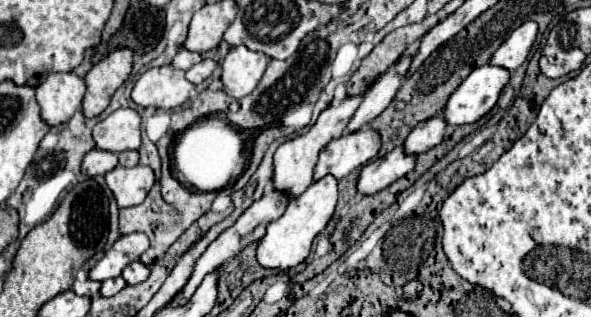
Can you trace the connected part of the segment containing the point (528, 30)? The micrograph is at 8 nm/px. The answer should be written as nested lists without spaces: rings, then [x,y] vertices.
[[[525,21],[501,43],[501,47],[493,53],[493,59],[489,63],[515,71],[527,59],[529,49],[535,43],[535,37],[537,37],[537,23]]]

